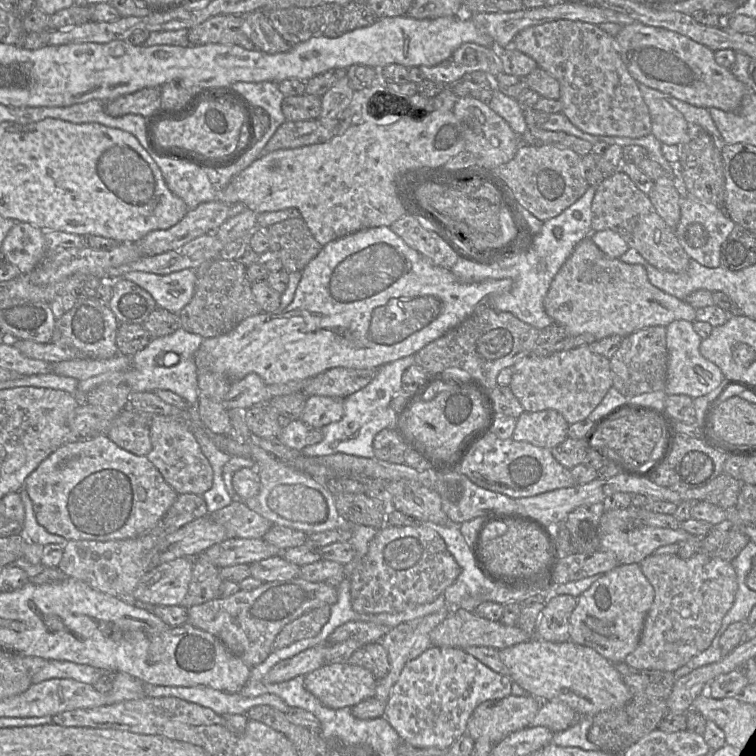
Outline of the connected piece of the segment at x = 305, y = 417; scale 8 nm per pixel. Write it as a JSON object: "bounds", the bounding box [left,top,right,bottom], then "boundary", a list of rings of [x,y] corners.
{"bounds":[299,396,344,428],"boundary":[[[309,396],[299,419],[314,428],[323,428],[330,423],[337,422],[344,414],[344,399]]]}

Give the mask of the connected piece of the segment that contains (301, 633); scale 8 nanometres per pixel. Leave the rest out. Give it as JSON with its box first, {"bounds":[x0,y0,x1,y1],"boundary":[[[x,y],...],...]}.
{"bounds":[274,605,331,650],"boundary":[[[324,605],[313,609],[287,624],[274,640],[274,650],[289,646],[290,644],[311,638],[319,634],[330,617],[331,605]]]}

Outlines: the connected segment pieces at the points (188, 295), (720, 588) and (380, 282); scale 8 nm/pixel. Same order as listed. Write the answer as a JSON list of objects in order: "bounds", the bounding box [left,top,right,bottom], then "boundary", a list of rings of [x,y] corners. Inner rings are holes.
[{"bounds":[122,268,199,314],"boundary":[[[187,268],[168,274],[131,271],[122,278],[148,291],[157,307],[179,314],[193,298],[199,276],[194,269]]]},{"bounds":[625,551,738,672],"boundary":[[[703,551],[688,559],[682,559],[677,554],[651,554],[640,563],[640,566],[655,590],[655,597],[645,619],[639,643],[625,658],[625,662],[639,670],[675,672],[712,644],[724,616],[734,602],[738,588],[736,572],[731,562],[712,557]]]},{"bounds":[199,227,513,384],"boundary":[[[371,227],[338,238],[323,246],[319,254],[302,270],[301,279],[296,288],[294,298],[288,306],[285,308],[279,307],[274,312],[260,312],[249,316],[227,333],[204,338],[199,348],[204,348],[211,357],[211,370],[231,382],[242,379],[249,373],[258,374],[266,384],[282,384],[295,380],[308,380],[313,376],[335,367],[355,369],[381,368],[400,358],[414,356],[427,344],[440,338],[459,325],[478,307],[489,306],[489,299],[509,291],[512,285],[513,280],[510,278],[486,279],[481,282],[463,283],[456,278],[450,269],[435,265],[429,259],[408,246],[390,227]]]}]

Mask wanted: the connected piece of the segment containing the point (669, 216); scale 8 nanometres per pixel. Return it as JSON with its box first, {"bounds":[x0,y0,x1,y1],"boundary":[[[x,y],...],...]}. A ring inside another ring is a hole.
{"bounds":[648,178,683,230],"boundary":[[[659,178],[654,182],[648,196],[660,217],[675,230],[681,216],[680,205],[683,196],[674,187],[673,181]]]}

